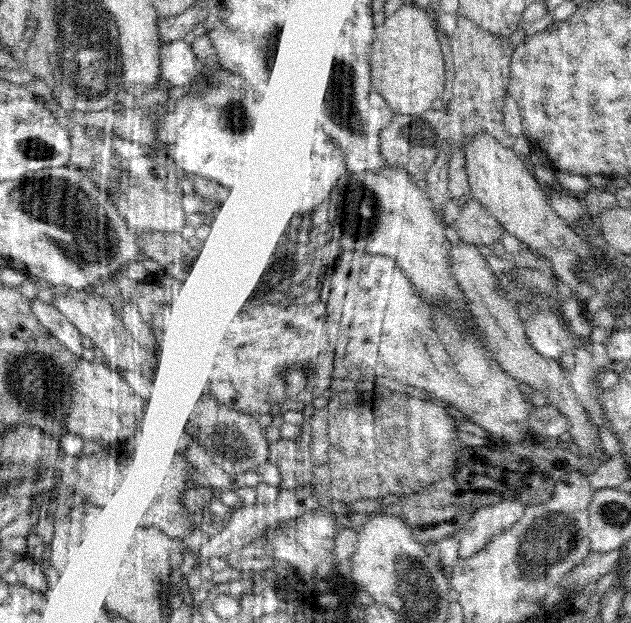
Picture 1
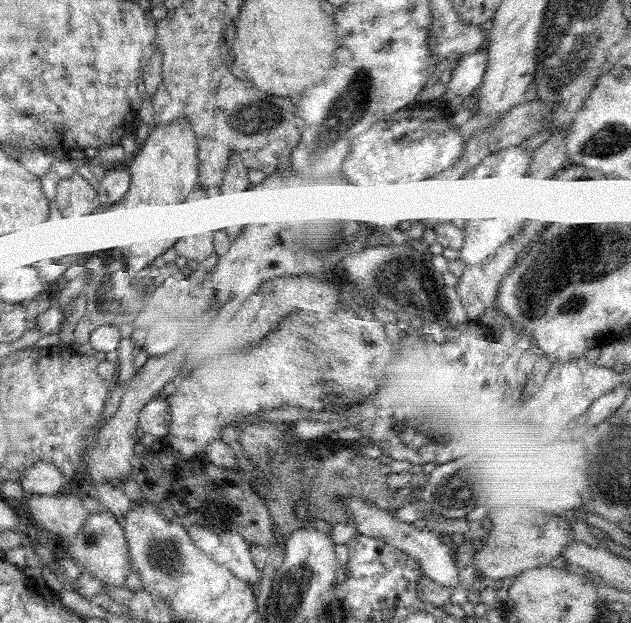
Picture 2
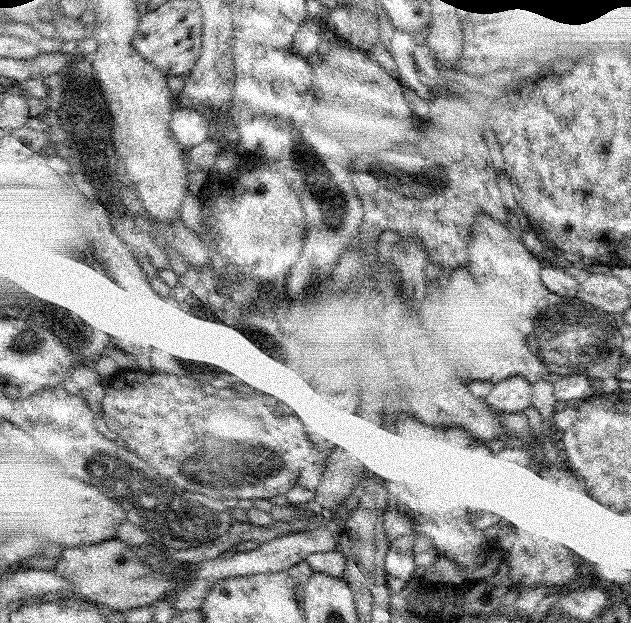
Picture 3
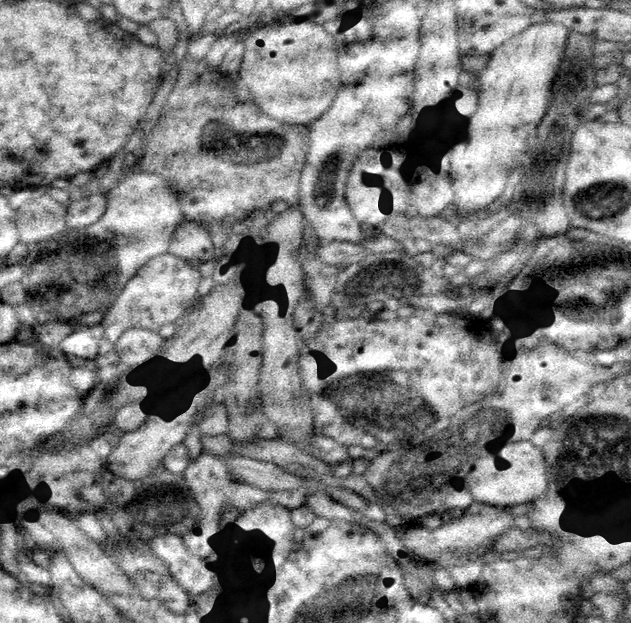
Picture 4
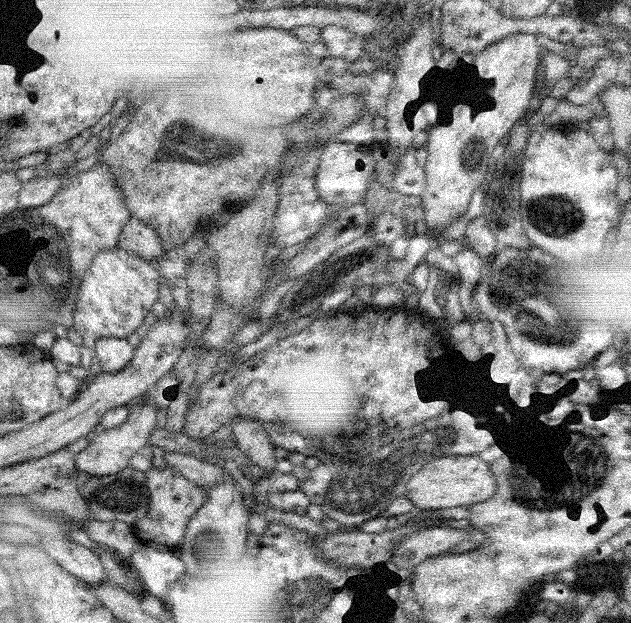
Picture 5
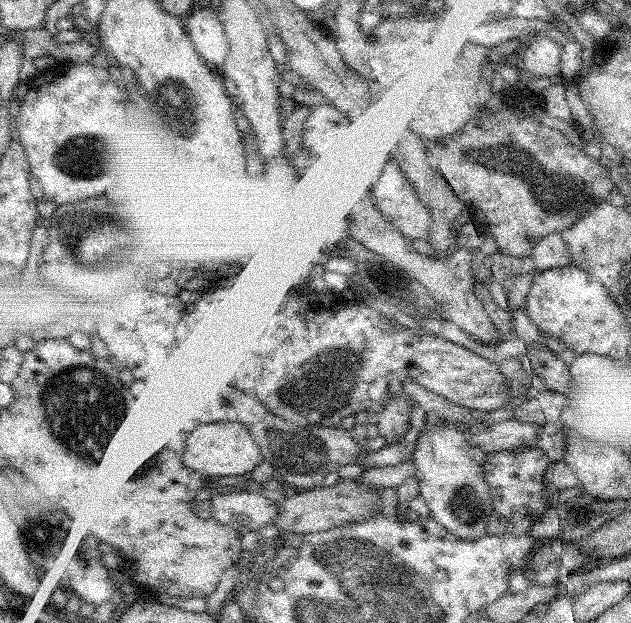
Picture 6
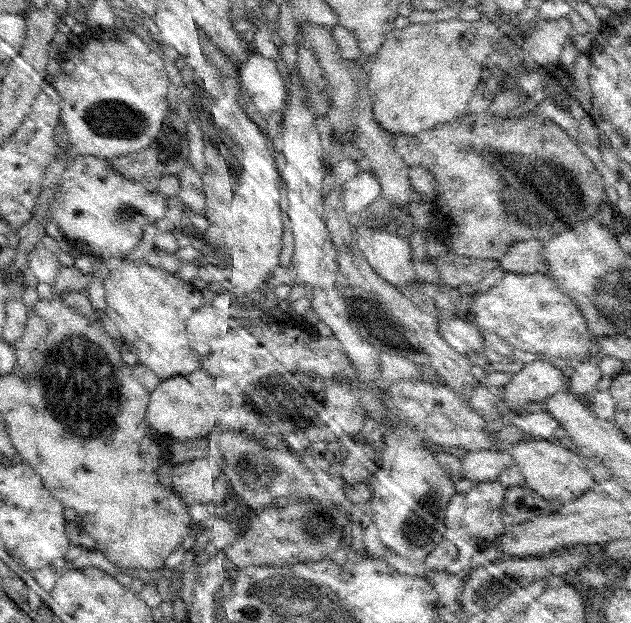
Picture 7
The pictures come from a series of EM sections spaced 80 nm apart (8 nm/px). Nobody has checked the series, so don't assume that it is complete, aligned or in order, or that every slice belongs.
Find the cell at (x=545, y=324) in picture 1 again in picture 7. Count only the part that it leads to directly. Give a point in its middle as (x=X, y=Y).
(x=539, y=379)

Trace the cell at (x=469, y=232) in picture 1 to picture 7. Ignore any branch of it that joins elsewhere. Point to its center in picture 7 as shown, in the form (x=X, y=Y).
(x=526, y=257)

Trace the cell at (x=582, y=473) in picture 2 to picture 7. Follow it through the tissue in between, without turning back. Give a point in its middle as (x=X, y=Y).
(x=187, y=405)

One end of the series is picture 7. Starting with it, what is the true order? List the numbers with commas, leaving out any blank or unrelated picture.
7, 6, 5, 4, 3, 2, 1

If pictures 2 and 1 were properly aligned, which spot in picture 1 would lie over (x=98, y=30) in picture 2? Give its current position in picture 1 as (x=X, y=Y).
(x=558, y=62)

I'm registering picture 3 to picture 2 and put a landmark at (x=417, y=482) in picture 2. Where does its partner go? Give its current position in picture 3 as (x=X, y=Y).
(x=236, y=513)

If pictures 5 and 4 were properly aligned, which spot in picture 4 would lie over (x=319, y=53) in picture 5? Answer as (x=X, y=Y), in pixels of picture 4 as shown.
(x=345, y=47)

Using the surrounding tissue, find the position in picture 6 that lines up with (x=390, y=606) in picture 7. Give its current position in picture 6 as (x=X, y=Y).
(x=450, y=573)

